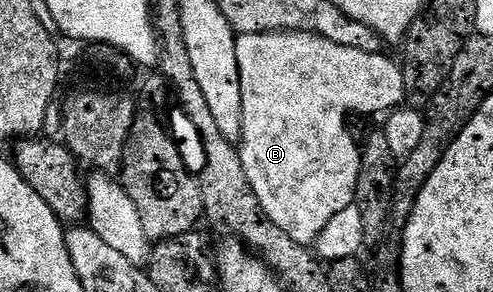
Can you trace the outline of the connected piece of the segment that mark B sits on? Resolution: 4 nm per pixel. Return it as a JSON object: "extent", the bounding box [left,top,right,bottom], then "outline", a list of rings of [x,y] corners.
{"extent":[235,33,406,246],"outline":[[[251,33],[240,34],[235,47],[235,59],[239,59],[239,83],[243,87],[243,135],[239,142],[239,150],[242,157],[243,169],[247,173],[247,179],[258,197],[263,211],[273,220],[277,227],[282,228],[287,235],[300,245],[312,246],[327,223],[339,215],[348,205],[354,204],[357,196],[357,180],[359,179],[359,167],[361,166],[361,150],[358,142],[353,142],[349,129],[345,126],[345,120],[349,113],[381,113],[392,111],[406,104],[405,80],[403,68],[397,65],[391,58],[385,57],[384,52],[368,53],[359,51],[355,47],[339,47],[339,43],[331,43],[322,37],[316,37],[310,33],[266,33],[254,35]]]}

